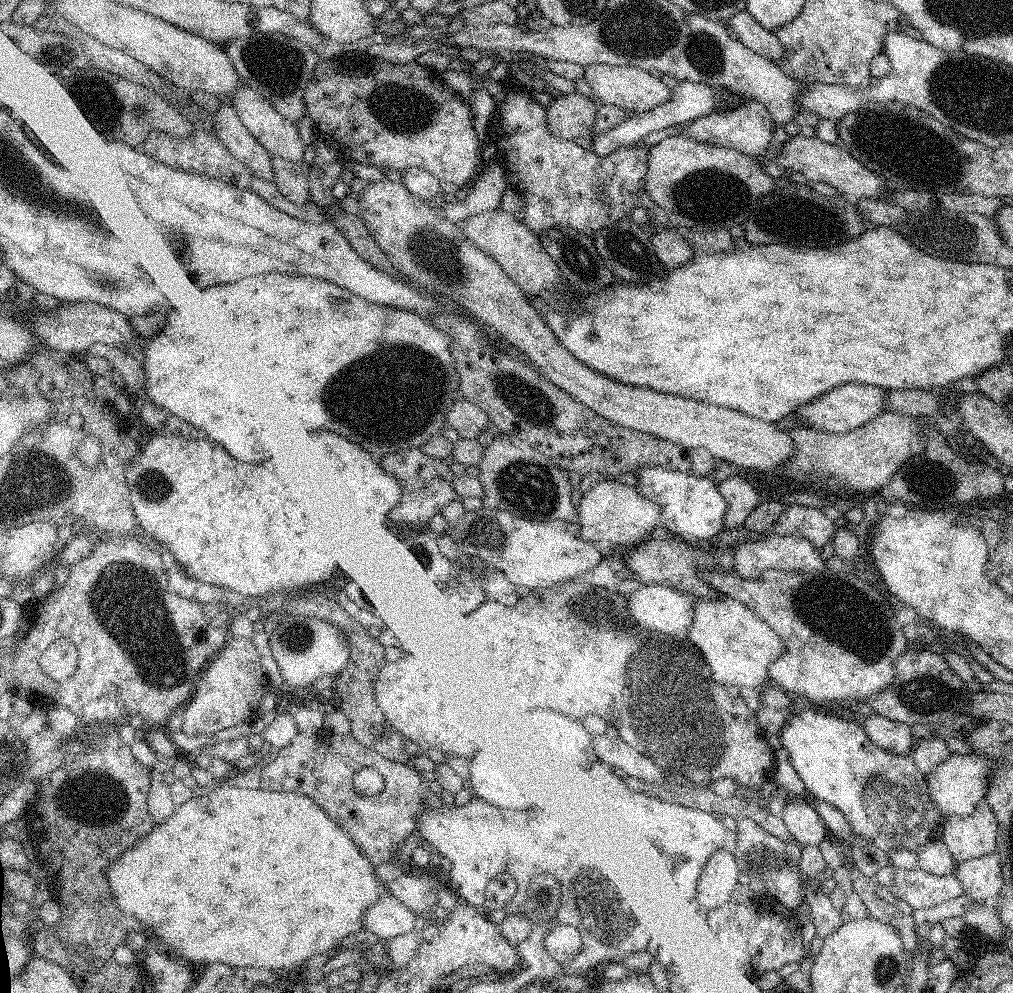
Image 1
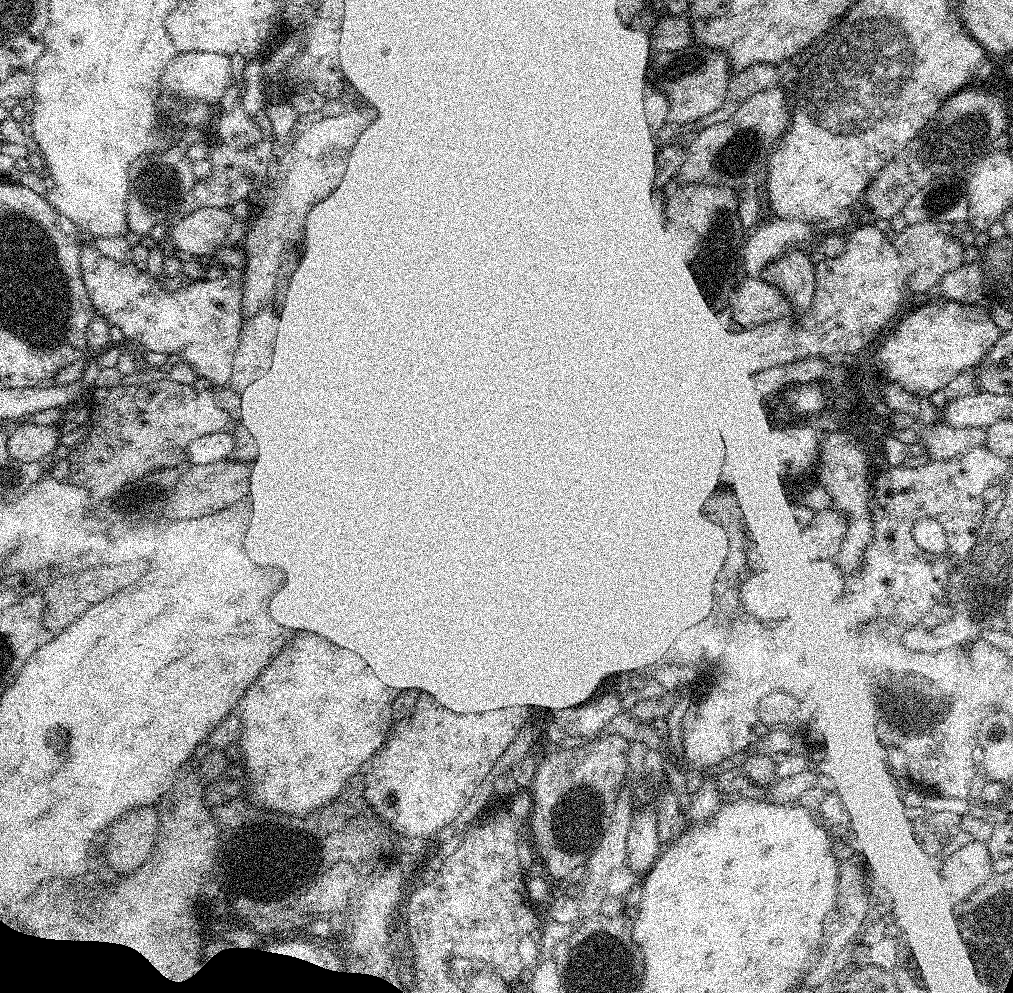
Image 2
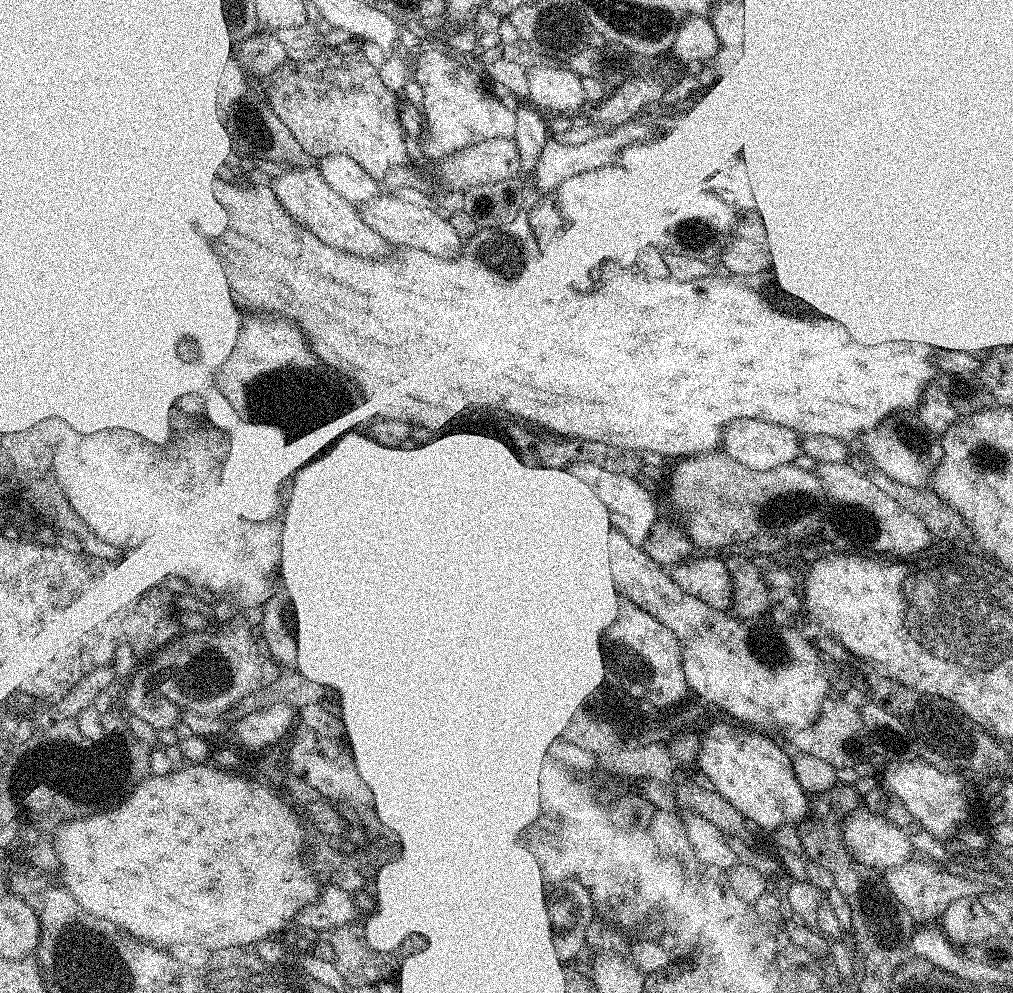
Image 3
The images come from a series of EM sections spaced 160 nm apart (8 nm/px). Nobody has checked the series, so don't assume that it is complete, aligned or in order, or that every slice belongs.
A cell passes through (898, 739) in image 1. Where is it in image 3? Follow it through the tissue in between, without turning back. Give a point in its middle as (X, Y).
(815, 775)

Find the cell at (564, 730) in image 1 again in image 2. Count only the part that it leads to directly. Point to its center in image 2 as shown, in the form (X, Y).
(770, 594)

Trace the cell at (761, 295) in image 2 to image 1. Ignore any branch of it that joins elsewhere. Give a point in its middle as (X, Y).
(752, 558)

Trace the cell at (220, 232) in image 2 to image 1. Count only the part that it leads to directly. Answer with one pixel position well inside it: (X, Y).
(634, 90)

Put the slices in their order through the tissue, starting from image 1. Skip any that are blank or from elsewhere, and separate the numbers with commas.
1, 3, 2

